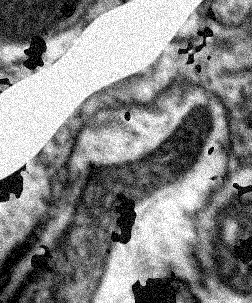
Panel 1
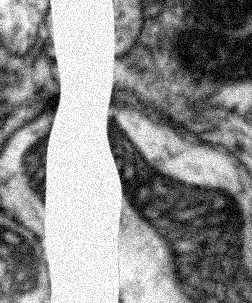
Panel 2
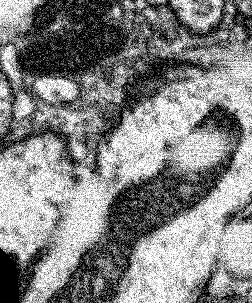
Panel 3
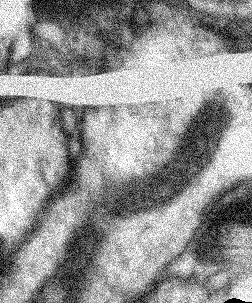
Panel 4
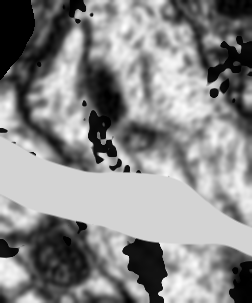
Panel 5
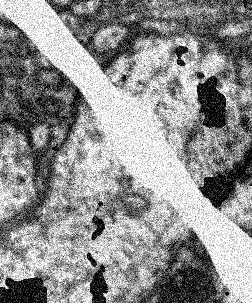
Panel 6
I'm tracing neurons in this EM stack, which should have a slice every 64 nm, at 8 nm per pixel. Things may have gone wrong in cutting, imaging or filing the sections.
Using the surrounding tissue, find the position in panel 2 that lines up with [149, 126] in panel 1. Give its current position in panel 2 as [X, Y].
[154, 141]

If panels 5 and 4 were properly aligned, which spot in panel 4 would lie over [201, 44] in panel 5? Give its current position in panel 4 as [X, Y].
[100, 47]

